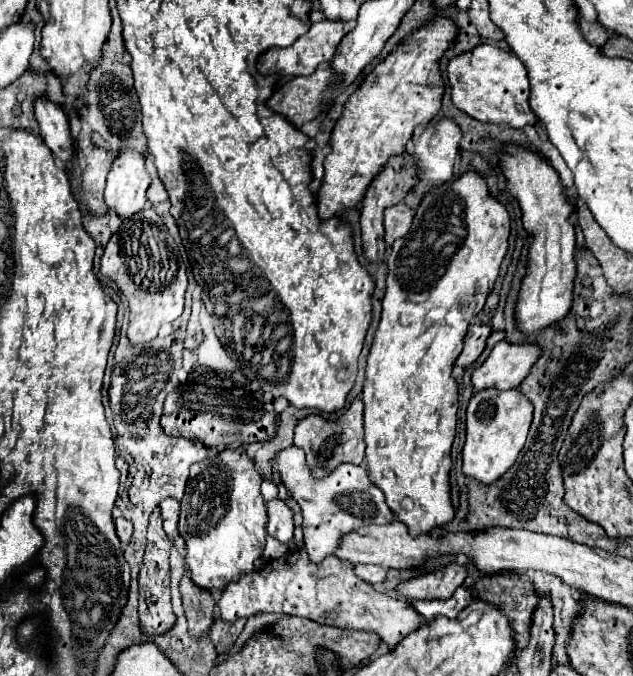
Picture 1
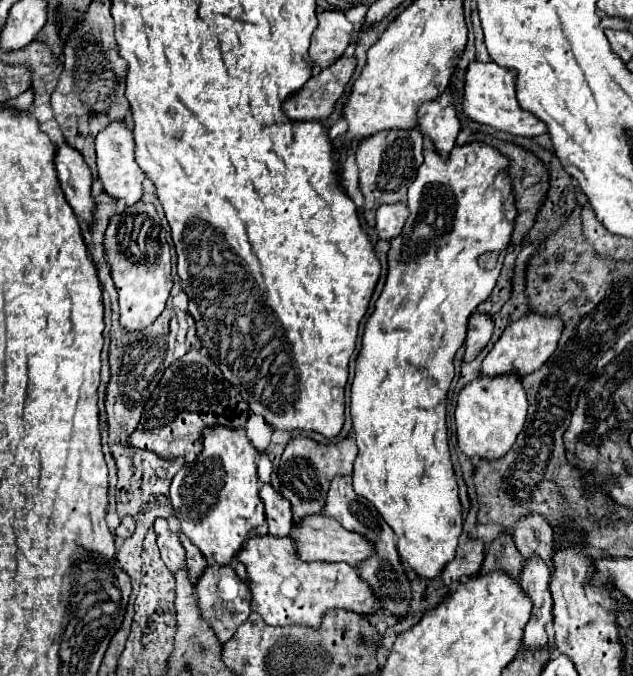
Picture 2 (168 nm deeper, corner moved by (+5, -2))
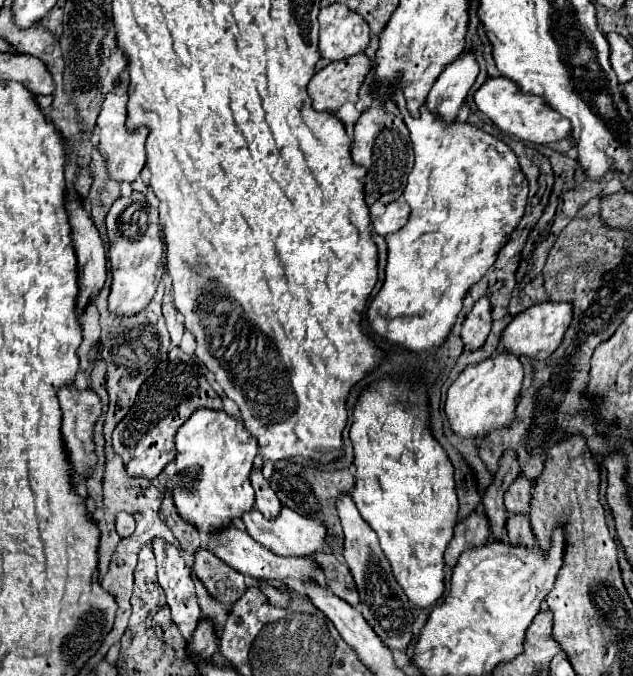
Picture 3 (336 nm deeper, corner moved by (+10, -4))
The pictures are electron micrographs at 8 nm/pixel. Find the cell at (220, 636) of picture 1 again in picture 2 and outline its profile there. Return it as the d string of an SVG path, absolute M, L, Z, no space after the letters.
M213 562L205 568L205 574L201 574L201 578L197 580L195 590L197 590L203 618L213 626L219 642L225 644L233 636L237 626L241 626L241 622L245 622L245 618L249 618L249 614L251 614L249 586L245 586L245 582L239 580L239 576L235 574L235 570L231 566L217 566Z

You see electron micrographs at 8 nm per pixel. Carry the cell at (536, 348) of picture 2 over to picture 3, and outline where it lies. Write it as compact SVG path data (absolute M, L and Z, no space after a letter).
M542 302L536 304L512 318L512 322L502 330L496 354L502 352L512 352L514 356L524 356L524 358L538 358L546 360L560 344L570 320L572 320L572 306L564 302Z

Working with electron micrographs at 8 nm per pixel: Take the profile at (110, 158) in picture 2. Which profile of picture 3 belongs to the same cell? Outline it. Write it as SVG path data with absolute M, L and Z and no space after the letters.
M118 84L104 100L102 110L98 114L96 126L100 128L100 144L98 150L104 156L106 162L106 172L112 180L116 182L134 182L142 168L144 168L144 128L140 128L138 132L130 134L126 130L126 88L122 88L122 84Z

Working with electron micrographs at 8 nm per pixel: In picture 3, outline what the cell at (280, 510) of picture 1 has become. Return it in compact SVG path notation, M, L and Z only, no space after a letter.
M254 470L250 474L250 480L252 480L252 488L256 492L256 510L260 510L268 520L274 520L282 510L278 496L272 492L270 484L264 480L260 470Z

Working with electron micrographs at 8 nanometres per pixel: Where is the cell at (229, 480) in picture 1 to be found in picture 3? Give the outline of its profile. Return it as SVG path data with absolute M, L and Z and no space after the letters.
M206 408L196 410L176 434L176 450L178 450L176 456L178 470L170 484L176 510L184 522L192 524L200 532L206 532L208 536L214 536L226 526L230 526L234 518L242 518L244 514L254 510L254 490L250 486L250 470L254 456L258 454L258 444L256 438L236 418L228 416L222 410L220 412L212 412Z

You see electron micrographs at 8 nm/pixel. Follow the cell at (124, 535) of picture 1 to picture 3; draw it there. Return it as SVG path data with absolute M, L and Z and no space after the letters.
M120 512L120 514L116 516L116 532L118 532L122 538L130 536L130 534L134 532L134 518L132 518L130 514L126 514L126 512Z

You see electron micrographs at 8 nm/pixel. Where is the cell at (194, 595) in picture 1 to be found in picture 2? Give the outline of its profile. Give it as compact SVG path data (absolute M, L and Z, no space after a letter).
M177 530L177 536L187 552L187 570L189 570L189 578L191 582L197 582L197 578L203 574L207 562L205 556L201 554L201 550L197 550L197 546L193 546L193 542L189 542L189 538L185 538L185 534L181 534L181 530Z

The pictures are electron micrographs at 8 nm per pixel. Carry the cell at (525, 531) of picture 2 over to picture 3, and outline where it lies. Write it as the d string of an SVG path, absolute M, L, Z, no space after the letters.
M522 476L516 478L512 488L508 488L508 492L504 494L504 504L506 504L508 514L510 516L516 516L516 514L528 516L530 498L532 498L532 484L528 484L528 480L524 480Z

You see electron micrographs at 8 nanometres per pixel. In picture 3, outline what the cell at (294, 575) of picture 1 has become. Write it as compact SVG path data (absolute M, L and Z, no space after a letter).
M236 526L228 528L228 532L220 532L216 540L208 540L208 550L216 554L222 562L226 562L230 568L242 572L244 576L254 576L256 580L278 580L284 582L288 578L298 578L300 582L318 582L316 572L320 572L320 566L312 558L282 558L272 552L268 552L264 546L260 546L248 532L238 530Z

